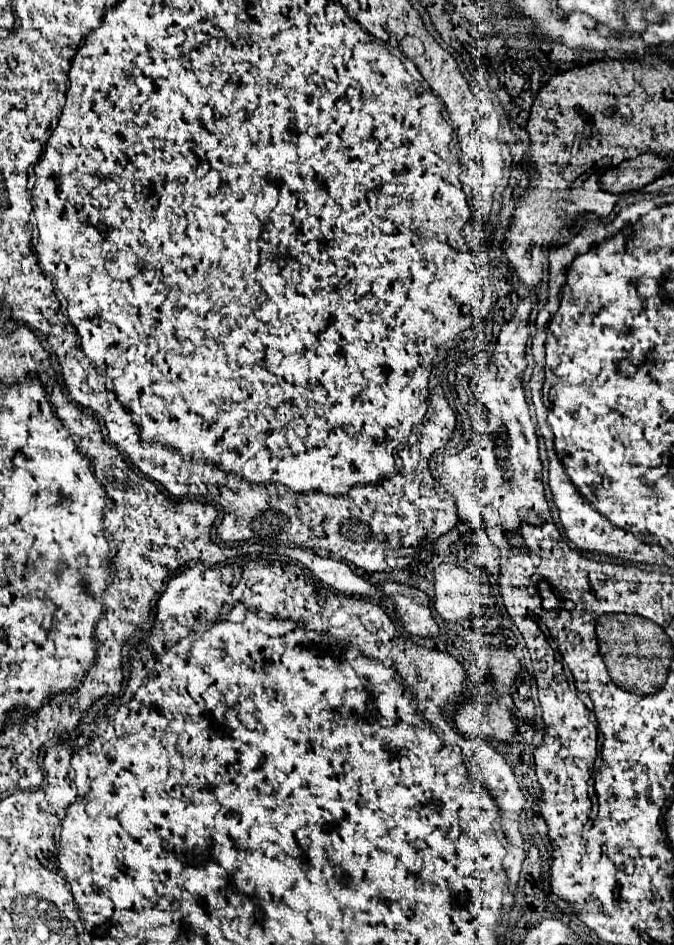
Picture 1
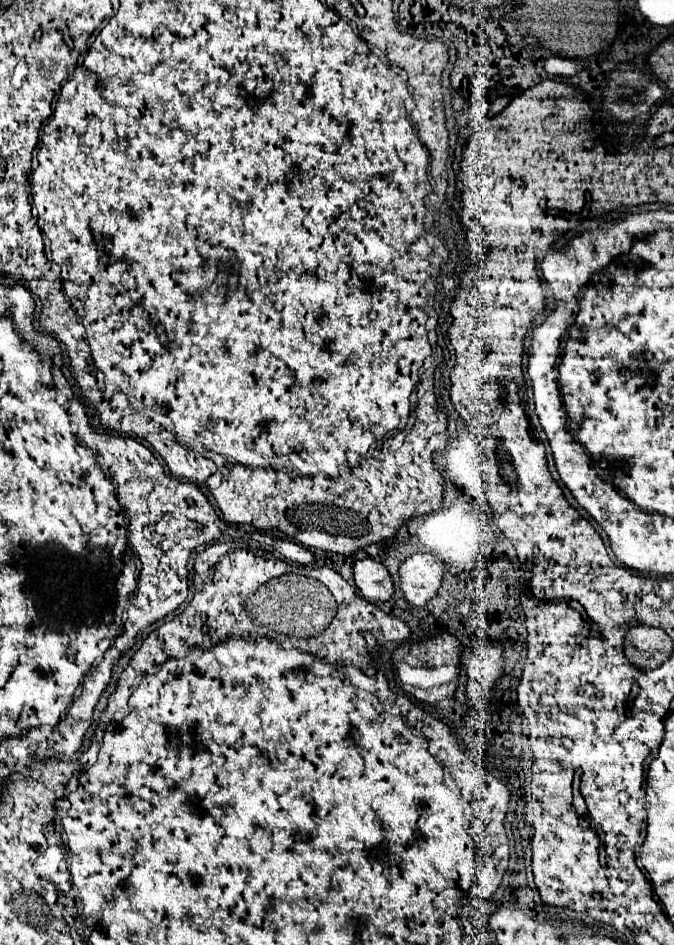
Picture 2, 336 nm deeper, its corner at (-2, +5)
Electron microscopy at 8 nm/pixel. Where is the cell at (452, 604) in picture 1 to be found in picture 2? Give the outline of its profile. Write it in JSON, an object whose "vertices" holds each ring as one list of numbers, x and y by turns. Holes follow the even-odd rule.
{"vertices":[[414,554,400,564,398,574,404,598,412,606,424,606,440,588,444,564,432,554]]}

